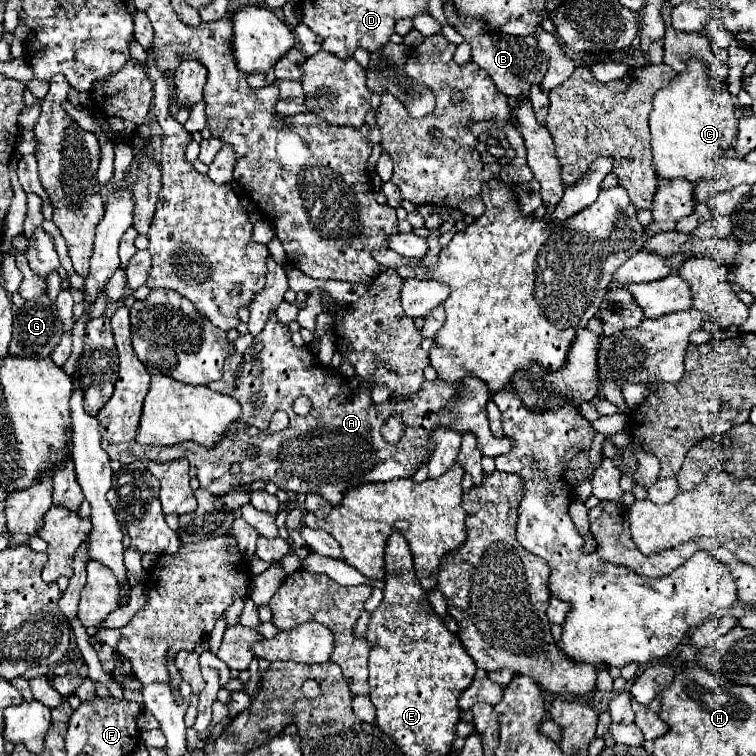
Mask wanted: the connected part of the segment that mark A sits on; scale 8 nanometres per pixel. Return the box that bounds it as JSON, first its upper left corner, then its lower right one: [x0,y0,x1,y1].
[180,312,512,506]

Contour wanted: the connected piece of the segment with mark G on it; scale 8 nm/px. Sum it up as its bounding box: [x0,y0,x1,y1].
[10,296,62,358]

